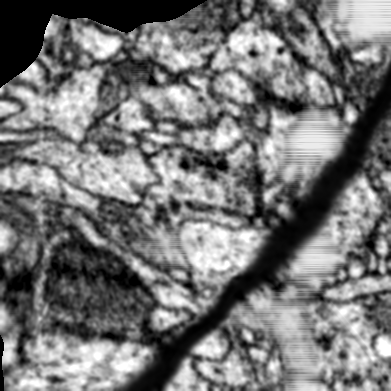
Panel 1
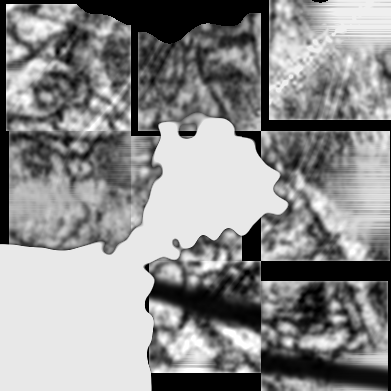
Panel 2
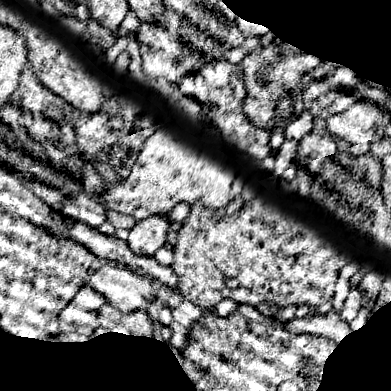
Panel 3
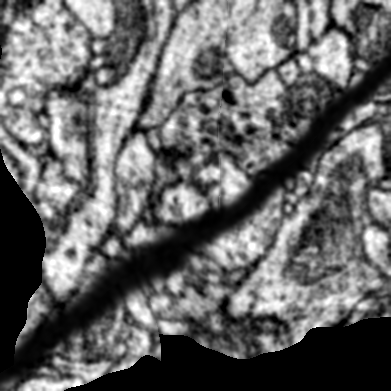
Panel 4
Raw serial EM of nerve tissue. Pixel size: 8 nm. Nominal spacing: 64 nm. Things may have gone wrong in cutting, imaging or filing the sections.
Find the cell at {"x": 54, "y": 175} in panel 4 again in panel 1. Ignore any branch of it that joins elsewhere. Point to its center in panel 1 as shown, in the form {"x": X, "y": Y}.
{"x": 235, "y": 372}

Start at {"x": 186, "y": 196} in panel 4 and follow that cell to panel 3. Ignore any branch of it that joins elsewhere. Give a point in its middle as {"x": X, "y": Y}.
{"x": 144, "y": 238}

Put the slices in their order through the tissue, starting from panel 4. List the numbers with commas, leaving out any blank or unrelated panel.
4, 2, 1, 3

